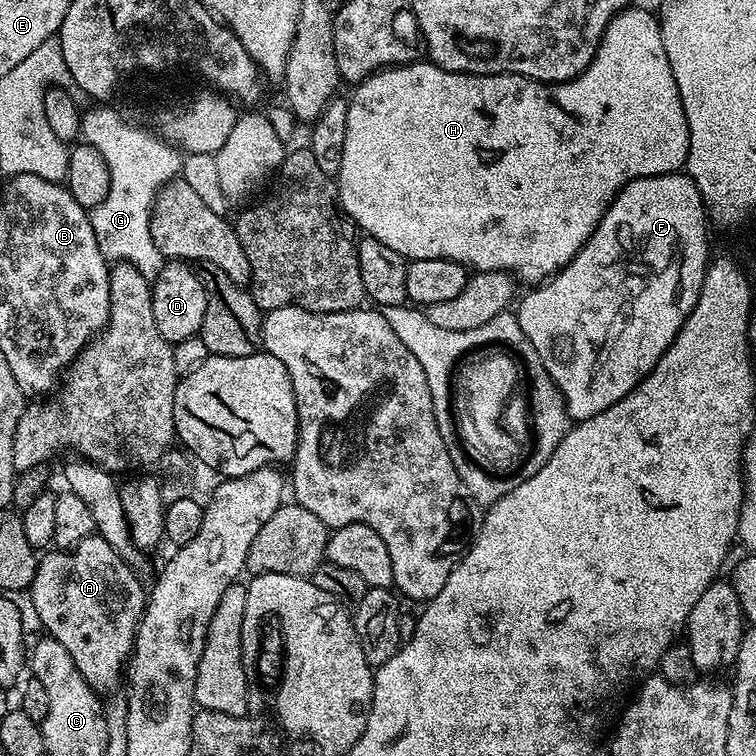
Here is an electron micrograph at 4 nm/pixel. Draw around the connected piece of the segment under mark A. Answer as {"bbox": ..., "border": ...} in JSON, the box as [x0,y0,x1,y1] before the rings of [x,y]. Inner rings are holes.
{"bbox":[30,534,146,694],"border":[[[98,534],[82,538],[73,548],[67,550],[48,550],[37,559],[36,573],[32,579],[30,595],[32,608],[40,619],[43,631],[53,636],[70,654],[74,666],[78,666],[78,674],[86,678],[86,682],[97,694],[112,692],[121,687],[122,673],[132,655],[132,645],[136,642],[136,626],[146,603],[146,588],[140,585],[132,565],[126,563]]]}

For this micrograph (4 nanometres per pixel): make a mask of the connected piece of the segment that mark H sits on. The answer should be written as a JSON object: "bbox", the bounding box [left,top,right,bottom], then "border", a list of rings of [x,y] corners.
{"bbox":[338,6,690,286],"border":[[[635,6],[621,10],[606,26],[604,37],[588,69],[561,84],[544,84],[541,80],[531,80],[513,72],[503,72],[497,76],[447,72],[431,62],[417,62],[381,68],[355,85],[353,92],[356,93],[348,100],[346,146],[342,146],[342,166],[338,177],[340,207],[361,233],[382,242],[382,246],[390,246],[390,250],[409,262],[422,258],[453,260],[477,272],[507,272],[517,281],[529,280],[529,285],[535,286],[554,273],[561,272],[576,257],[590,234],[594,234],[612,199],[630,181],[679,172],[688,163],[690,134],[686,114],[682,110],[682,98],[666,58],[660,20],[652,17],[646,9]]]}

